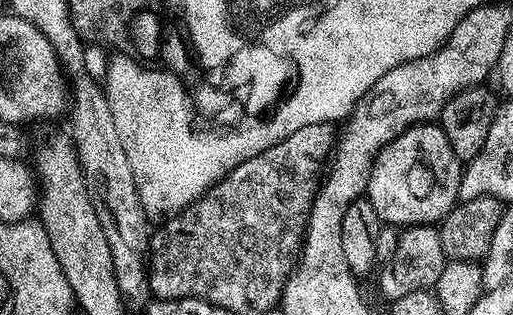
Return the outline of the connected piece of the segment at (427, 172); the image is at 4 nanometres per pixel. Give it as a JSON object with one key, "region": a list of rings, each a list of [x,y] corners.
{"region":[[[441,124],[413,125],[376,155],[365,196],[372,203],[379,222],[395,227],[437,226],[460,200],[458,188],[463,168]]]}

